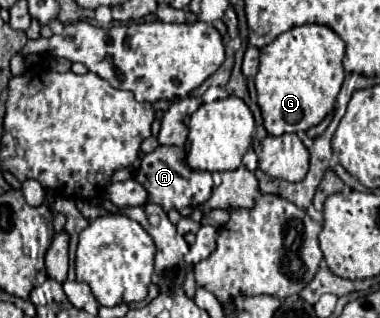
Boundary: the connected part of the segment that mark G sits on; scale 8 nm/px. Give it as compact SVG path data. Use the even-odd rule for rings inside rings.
M326 25L292 27L260 49L260 69L254 83L268 135L308 131L333 111L344 81L342 59L344 41Z

